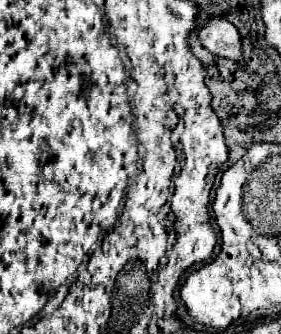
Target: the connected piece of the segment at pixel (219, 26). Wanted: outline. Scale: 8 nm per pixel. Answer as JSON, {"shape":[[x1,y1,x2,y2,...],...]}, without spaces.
{"shape":[[211,16,199,30,197,36,211,54,215,56,225,56,225,58,235,58,239,64,241,62,241,40,237,28,223,16]]}

